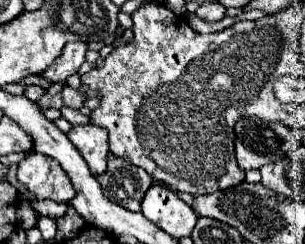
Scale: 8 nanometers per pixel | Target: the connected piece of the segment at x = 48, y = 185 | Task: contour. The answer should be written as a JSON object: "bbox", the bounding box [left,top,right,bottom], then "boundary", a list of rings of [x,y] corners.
{"bbox":[18,152,76,202],"boundary":[[[30,152],[18,164],[18,180],[38,198],[50,198],[54,202],[70,202],[76,194],[62,166],[38,152]]]}

